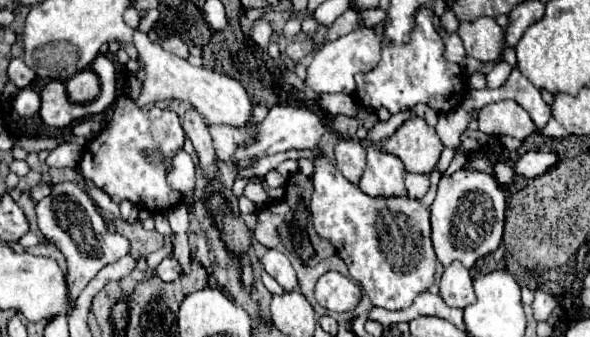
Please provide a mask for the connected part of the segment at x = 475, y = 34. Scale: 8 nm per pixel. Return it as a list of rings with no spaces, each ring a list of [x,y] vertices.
[[[480,16],[478,20],[460,20],[458,36],[464,42],[466,54],[482,62],[500,60],[504,50],[504,30],[490,16]]]

